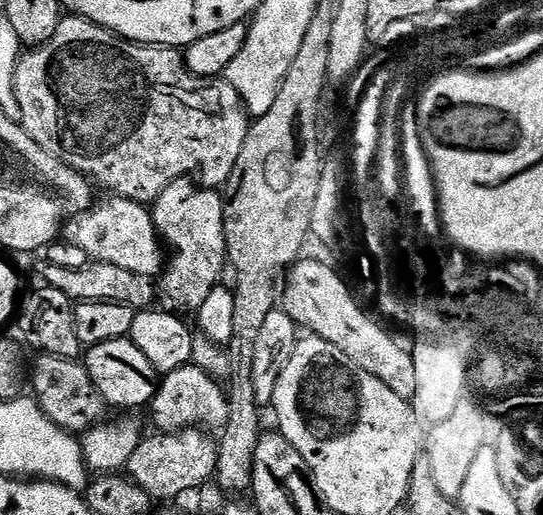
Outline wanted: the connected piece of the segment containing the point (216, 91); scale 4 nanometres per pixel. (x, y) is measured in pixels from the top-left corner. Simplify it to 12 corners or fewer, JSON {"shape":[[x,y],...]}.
{"shape":[[63,16],[20,57],[18,117],[131,202],[232,181],[249,115],[215,80]]}

